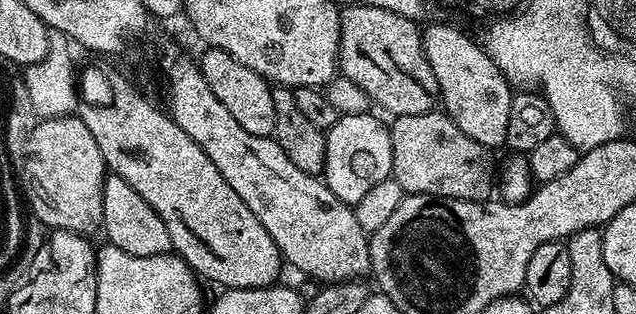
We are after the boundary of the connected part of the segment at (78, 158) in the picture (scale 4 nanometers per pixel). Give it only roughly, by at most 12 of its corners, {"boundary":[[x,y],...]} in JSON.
{"boundary":[[81,116],[39,120],[20,189],[47,230],[102,229],[108,176]]}

